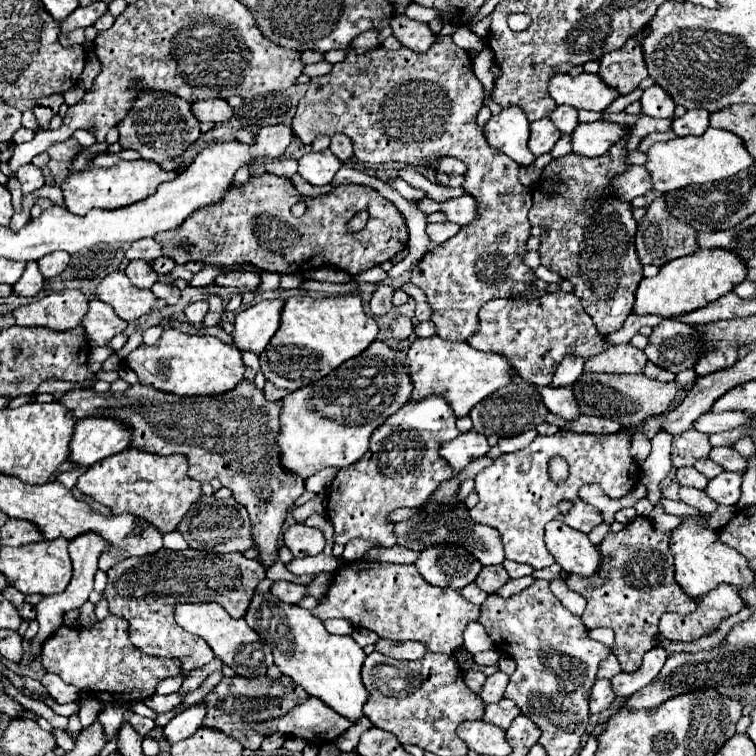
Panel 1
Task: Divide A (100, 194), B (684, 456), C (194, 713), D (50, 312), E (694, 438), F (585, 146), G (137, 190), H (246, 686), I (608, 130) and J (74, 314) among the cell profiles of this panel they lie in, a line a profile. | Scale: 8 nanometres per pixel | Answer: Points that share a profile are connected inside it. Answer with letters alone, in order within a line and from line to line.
A G
B E
C
D J
F I
H

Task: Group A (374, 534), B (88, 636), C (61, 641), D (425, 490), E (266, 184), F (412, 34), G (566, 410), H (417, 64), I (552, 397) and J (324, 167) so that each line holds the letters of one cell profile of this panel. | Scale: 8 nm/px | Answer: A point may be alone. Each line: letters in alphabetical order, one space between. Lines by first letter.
A D
B C
E
F
G I
H
J

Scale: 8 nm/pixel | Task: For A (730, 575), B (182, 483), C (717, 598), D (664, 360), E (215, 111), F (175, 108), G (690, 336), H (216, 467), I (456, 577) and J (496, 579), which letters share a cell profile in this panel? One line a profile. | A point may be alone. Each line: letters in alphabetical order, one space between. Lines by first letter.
A
B
C
D G
E
F
H
I
J

